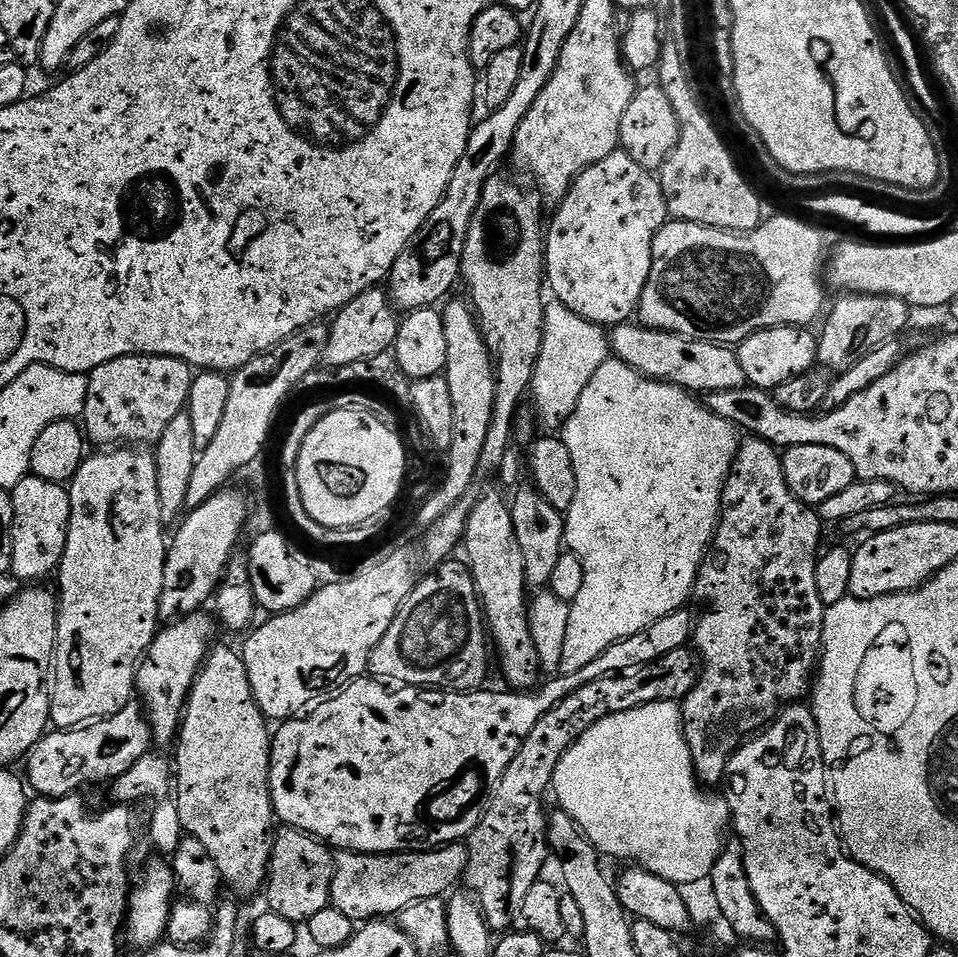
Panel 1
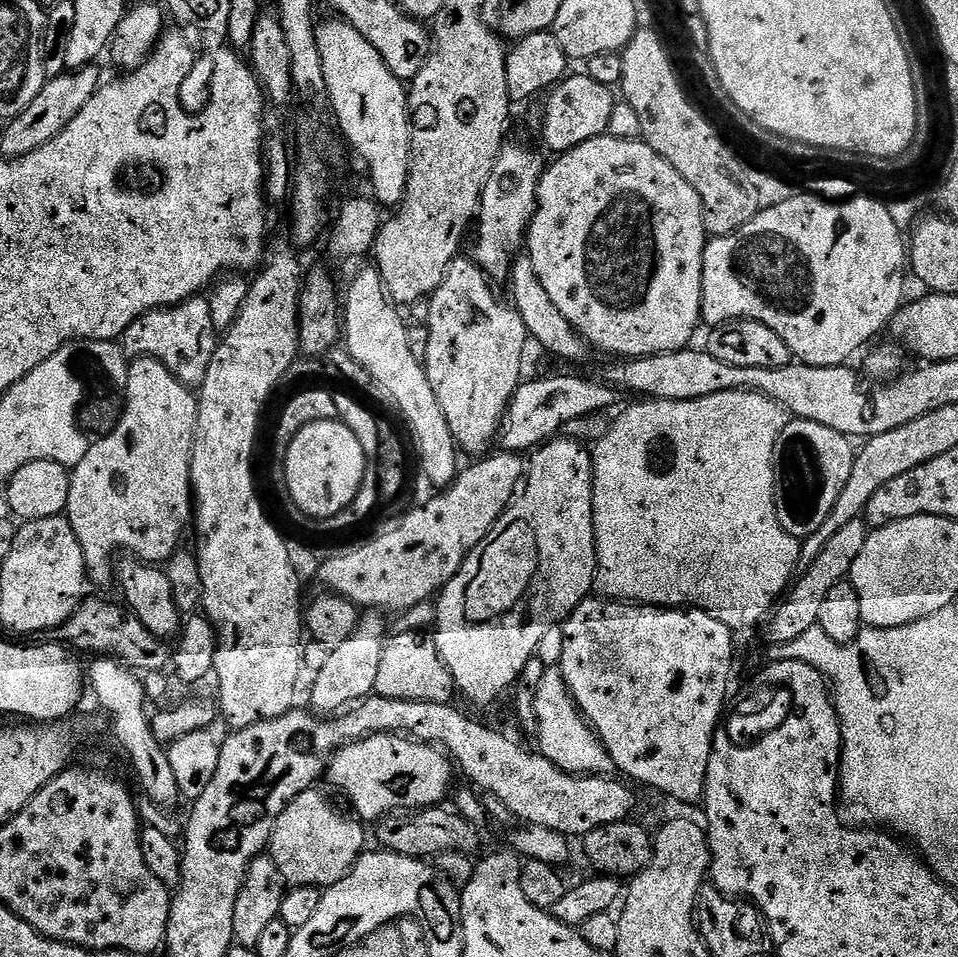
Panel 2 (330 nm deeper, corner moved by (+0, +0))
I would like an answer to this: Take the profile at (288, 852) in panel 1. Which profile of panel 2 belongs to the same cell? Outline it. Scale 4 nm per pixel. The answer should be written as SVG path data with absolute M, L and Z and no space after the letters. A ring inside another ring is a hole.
M316 791L298 794L298 798L294 798L294 802L282 810L274 826L270 855L289 889L331 888L346 878L366 848L365 825L351 815L343 816L322 793Z

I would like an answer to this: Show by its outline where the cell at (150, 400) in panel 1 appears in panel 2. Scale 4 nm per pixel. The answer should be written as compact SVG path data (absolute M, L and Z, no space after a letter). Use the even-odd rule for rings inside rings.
M203 295L176 304L172 308L155 308L145 316L139 316L124 331L122 351L125 357L139 358L149 356L157 360L178 378L187 388L199 389L206 382L206 370L210 370L210 362L216 353L218 333L214 326L212 311Z

